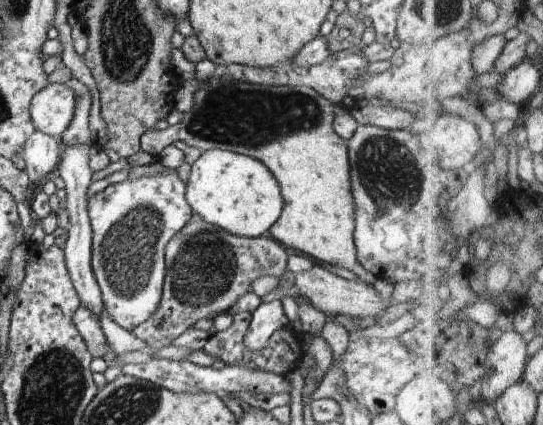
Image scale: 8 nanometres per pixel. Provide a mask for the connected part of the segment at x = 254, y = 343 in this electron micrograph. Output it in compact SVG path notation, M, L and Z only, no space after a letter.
M280 299L261 303L253 312L249 332L245 334L245 346L251 353L264 353L269 337L276 330L289 327L290 320Z

